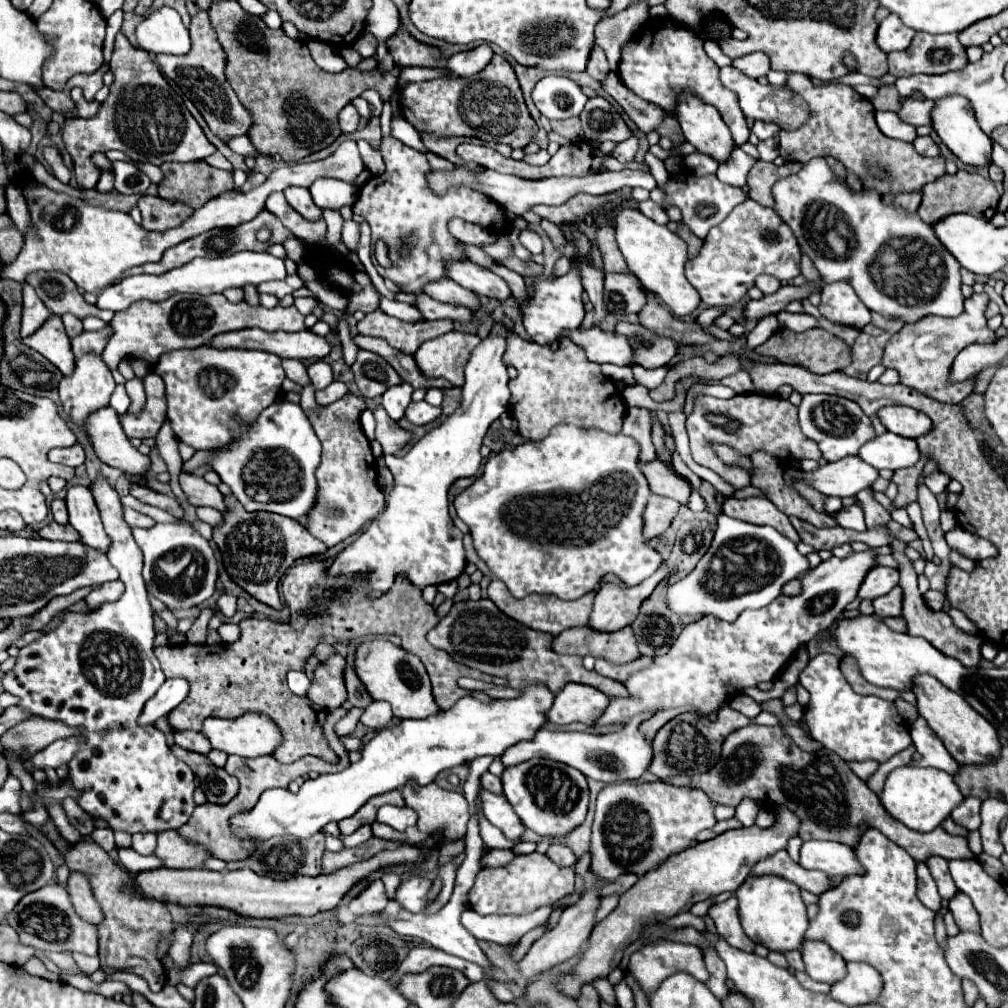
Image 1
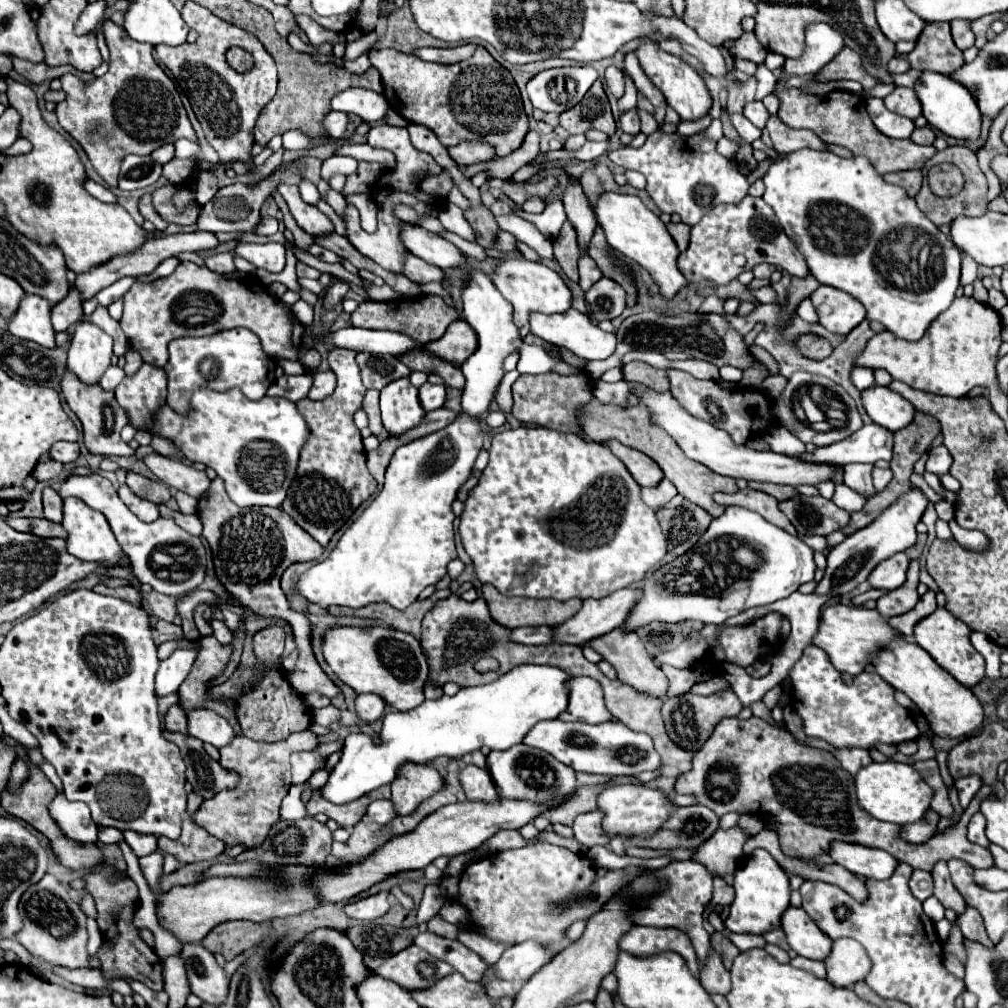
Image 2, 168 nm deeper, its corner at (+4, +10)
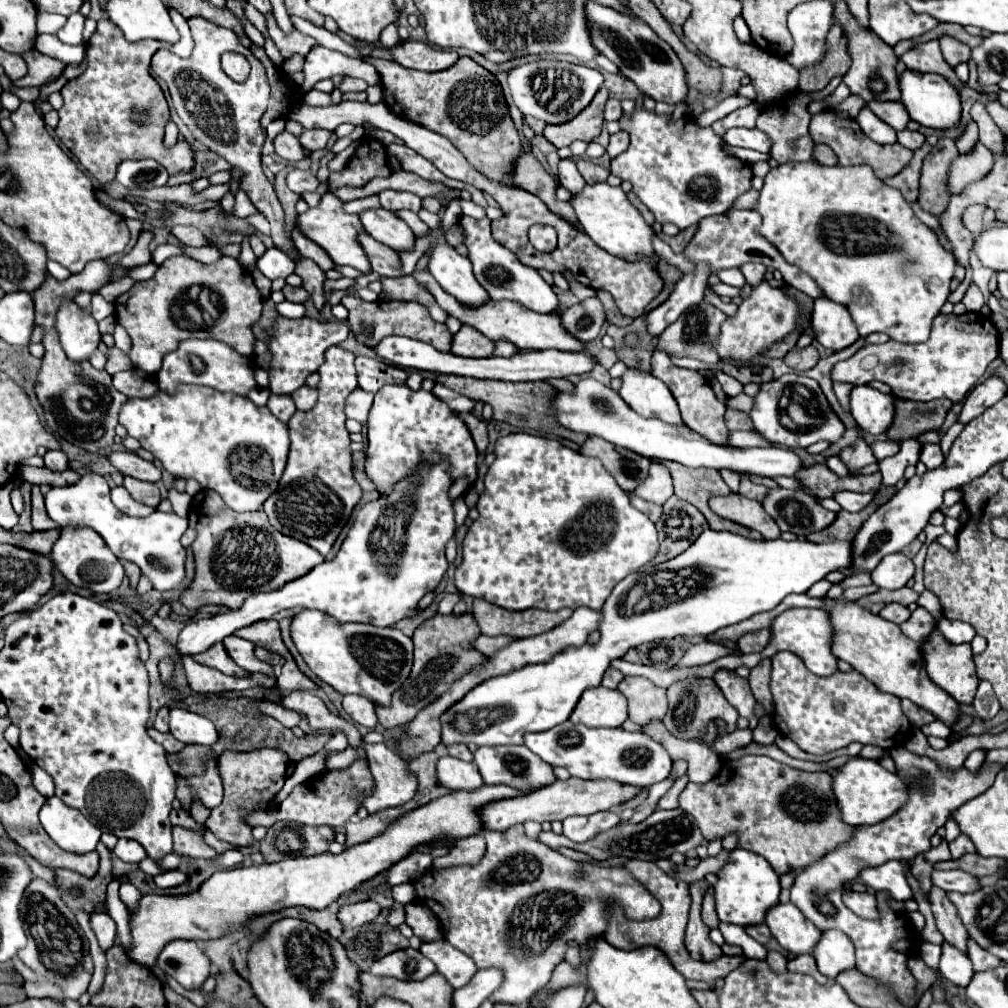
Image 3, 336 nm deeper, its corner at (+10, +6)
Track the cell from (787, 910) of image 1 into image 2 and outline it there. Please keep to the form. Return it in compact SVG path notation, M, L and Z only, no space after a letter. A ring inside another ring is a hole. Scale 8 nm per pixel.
M757 849L739 865L739 869L735 871L733 887L735 901L729 907L729 917L725 919L725 927L729 931L763 935L781 927L781 915L789 907L789 877L767 851Z

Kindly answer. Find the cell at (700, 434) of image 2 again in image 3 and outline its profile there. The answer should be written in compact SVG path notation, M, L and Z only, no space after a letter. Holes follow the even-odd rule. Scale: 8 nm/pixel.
M637 369L625 371L619 395L641 417L661 419L669 425L683 425L675 397L665 383L649 373L639 373Z

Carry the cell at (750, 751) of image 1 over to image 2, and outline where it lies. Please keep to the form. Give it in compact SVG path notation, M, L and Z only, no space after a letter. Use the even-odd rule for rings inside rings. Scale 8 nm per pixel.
M723 719L693 759L693 769L679 775L675 791L679 795L693 795L699 805L709 807L719 817L731 811L741 815L753 813L757 817L771 815L787 857L815 859L817 855L829 853L833 841L845 841L885 849L897 861L923 871L931 871L937 861L949 859L963 859L975 869L993 867L991 851L967 839L967 823L971 817L967 811L961 821L945 833L937 833L923 845L909 845L899 839L899 825L877 821L859 809L853 775L847 773L829 751L803 747L795 743L787 731L763 719Z

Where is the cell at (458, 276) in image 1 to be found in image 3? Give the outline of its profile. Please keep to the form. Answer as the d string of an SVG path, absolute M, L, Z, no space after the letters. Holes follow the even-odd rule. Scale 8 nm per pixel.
M385 209L363 211L361 221L365 225L365 231L373 239L381 241L383 245L395 249L397 253L413 251L415 233L411 231L411 227L403 219L395 217L391 211L385 211Z

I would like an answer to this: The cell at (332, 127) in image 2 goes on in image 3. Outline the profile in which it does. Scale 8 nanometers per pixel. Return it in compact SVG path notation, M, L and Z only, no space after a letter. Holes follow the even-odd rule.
M307 129L307 131L303 131L299 141L301 141L303 147L307 147L311 151L317 151L317 149L323 149L327 145L331 135L333 133L327 131L327 129Z

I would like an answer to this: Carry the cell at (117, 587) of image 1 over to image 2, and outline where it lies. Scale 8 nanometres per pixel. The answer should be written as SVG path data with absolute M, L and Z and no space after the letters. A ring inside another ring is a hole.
M97 585L97 587L93 589L93 591L101 595L111 595L111 597L119 597L119 599L127 600L135 605L142 604L140 593L132 585L126 585L117 588L105 587L105 585Z

